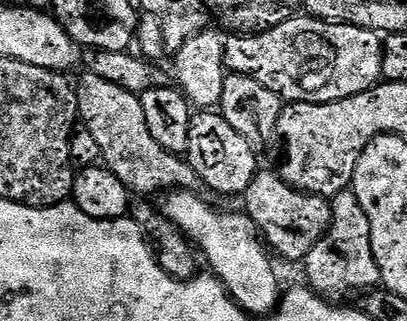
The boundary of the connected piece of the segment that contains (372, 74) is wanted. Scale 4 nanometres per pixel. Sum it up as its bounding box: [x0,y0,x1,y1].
[228,17,384,103]

